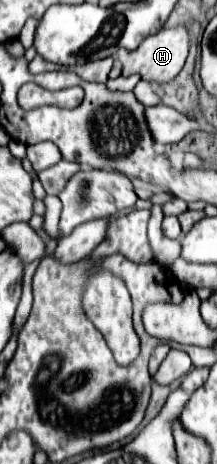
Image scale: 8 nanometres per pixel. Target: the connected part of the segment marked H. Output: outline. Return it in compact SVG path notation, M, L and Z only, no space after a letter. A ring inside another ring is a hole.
M184 25L162 27L156 35L144 39L136 51L118 49L114 59L122 65L122 77L136 73L136 75L140 75L140 79L146 79L148 83L162 85L162 83L168 83L170 79L174 79L182 71L184 61L188 57L188 47L190 47L190 41L188 41L188 33L186 33Z

